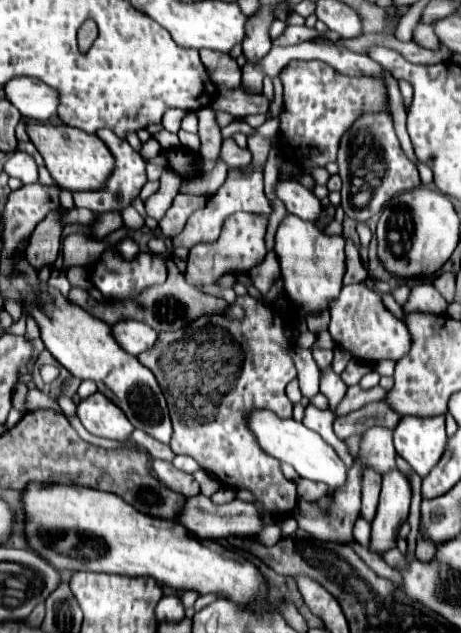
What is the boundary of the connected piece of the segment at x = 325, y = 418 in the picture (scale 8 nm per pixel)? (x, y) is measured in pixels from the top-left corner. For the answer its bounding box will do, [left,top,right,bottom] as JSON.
[302,402,354,468]

